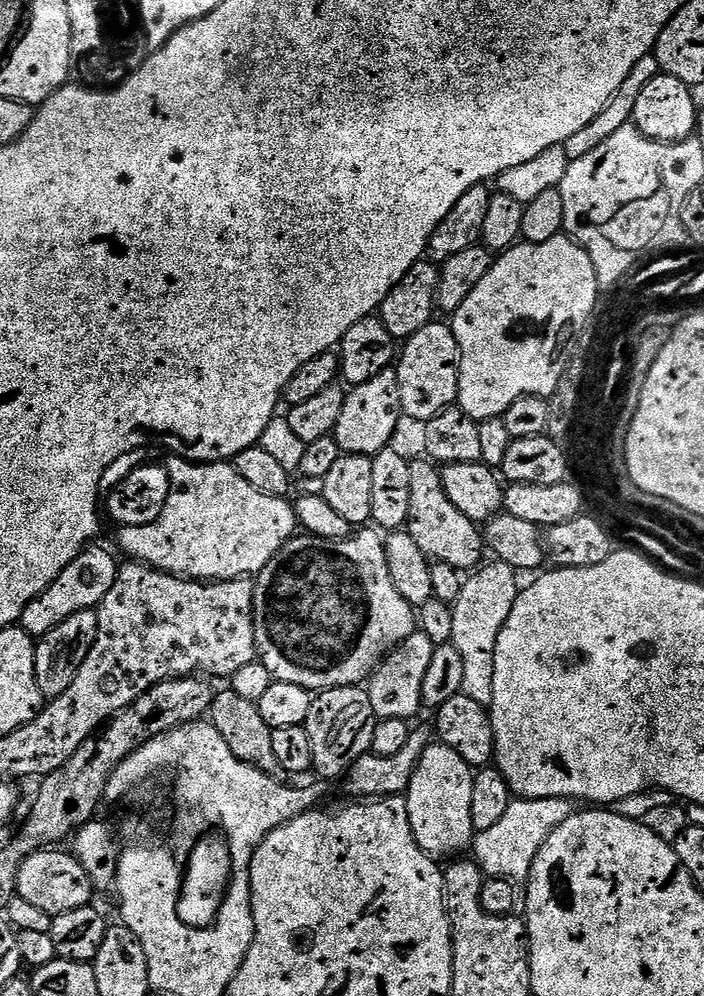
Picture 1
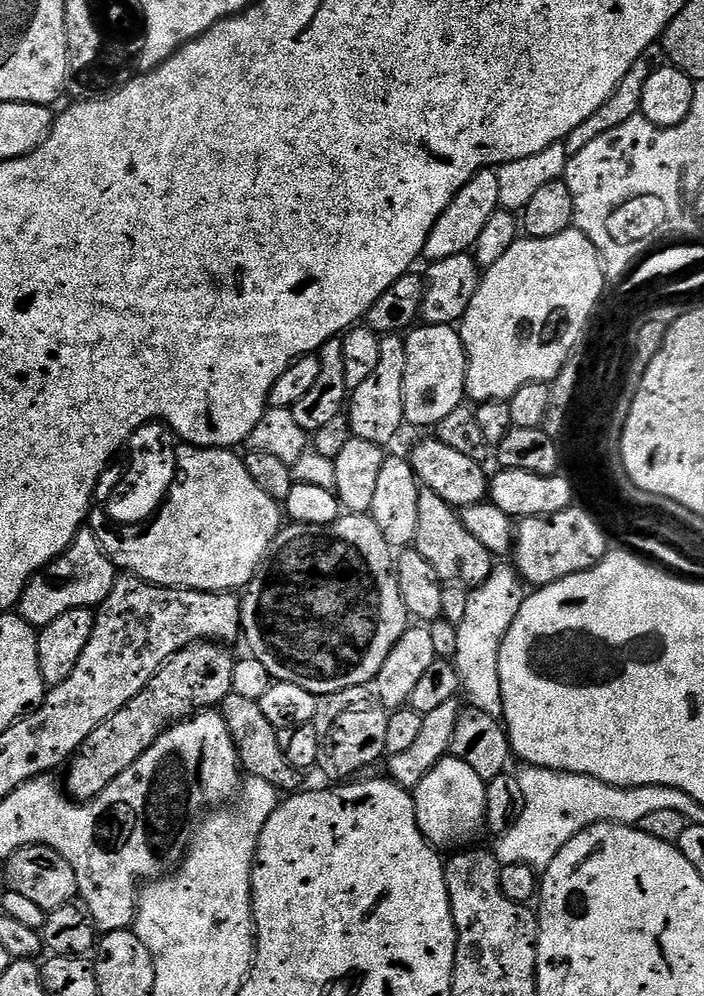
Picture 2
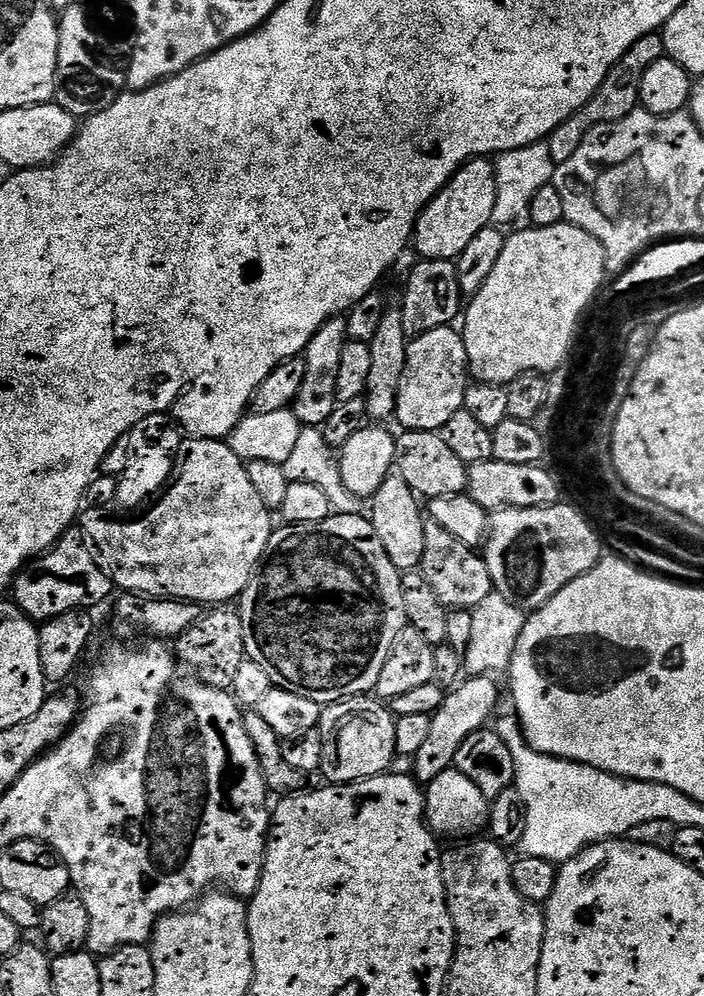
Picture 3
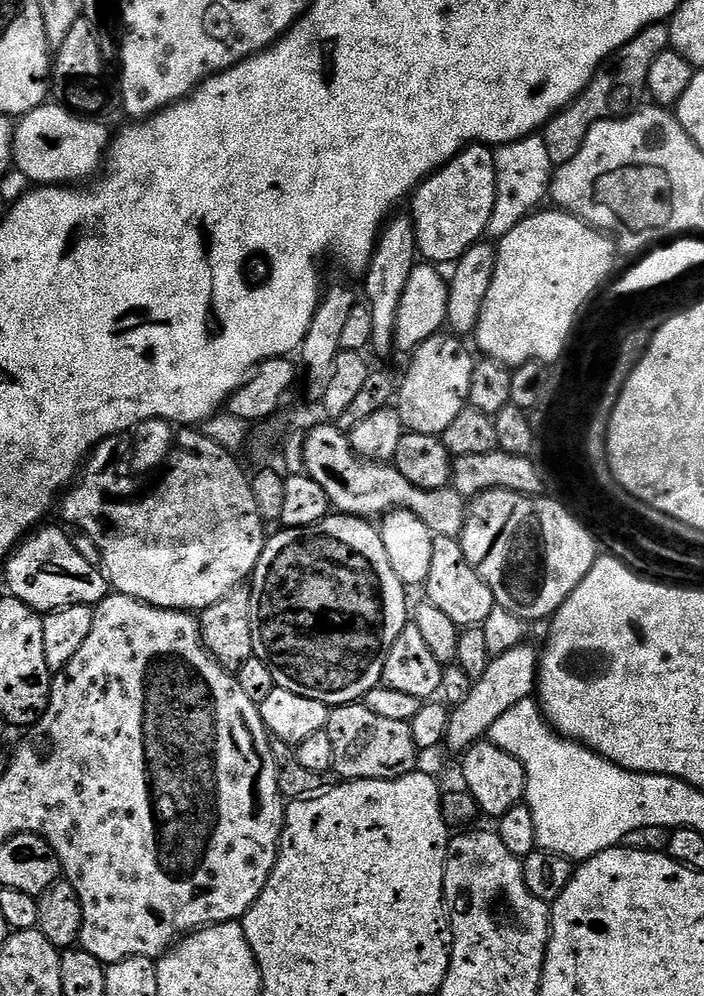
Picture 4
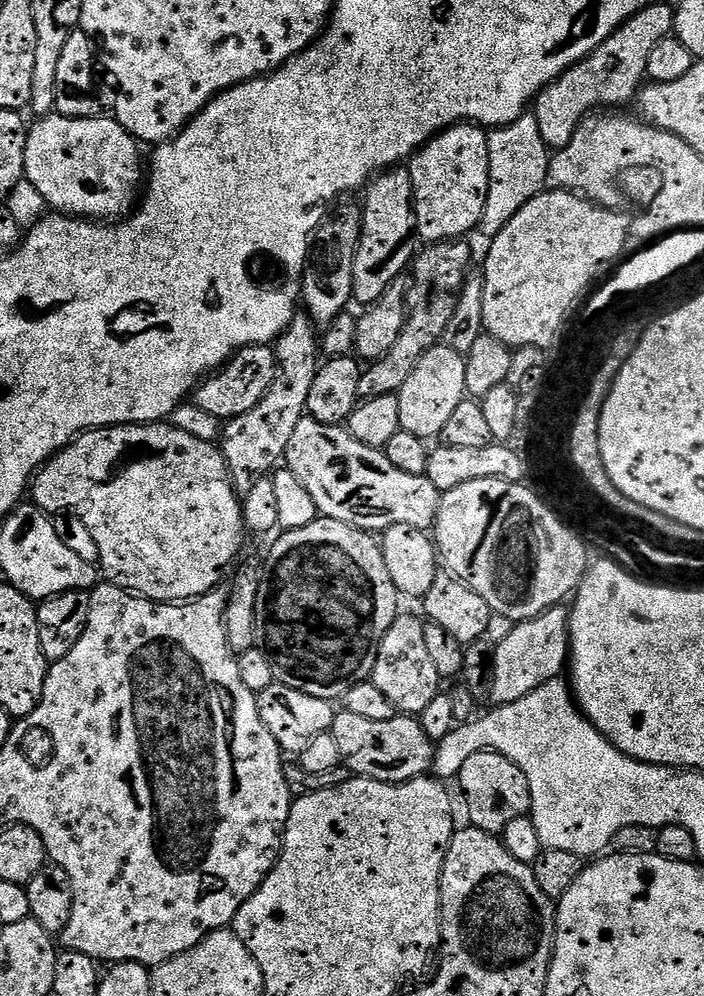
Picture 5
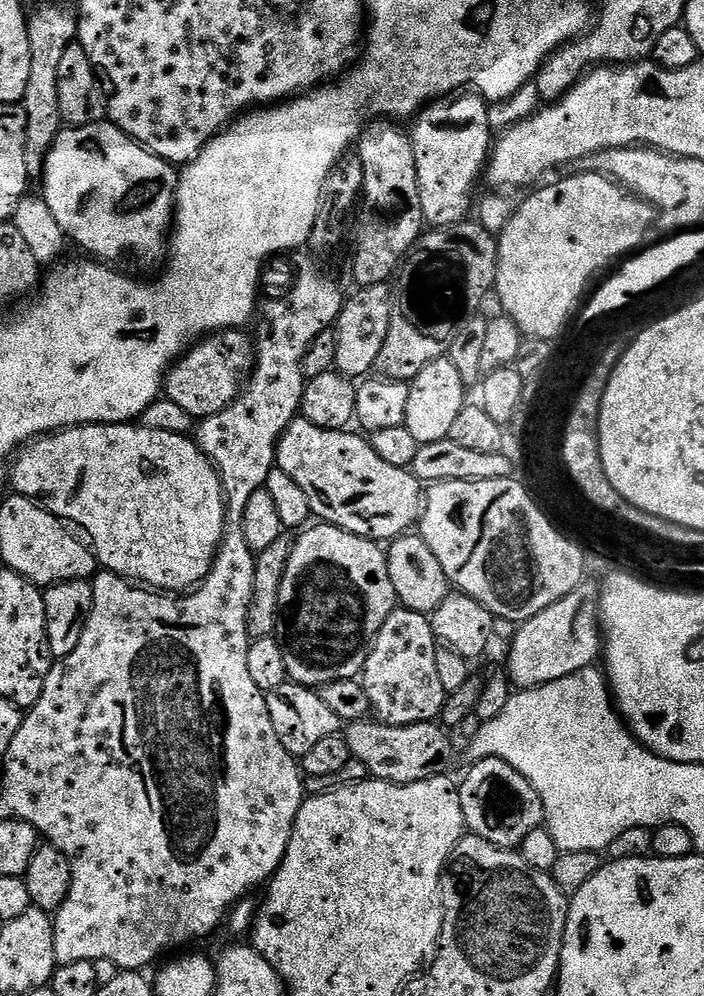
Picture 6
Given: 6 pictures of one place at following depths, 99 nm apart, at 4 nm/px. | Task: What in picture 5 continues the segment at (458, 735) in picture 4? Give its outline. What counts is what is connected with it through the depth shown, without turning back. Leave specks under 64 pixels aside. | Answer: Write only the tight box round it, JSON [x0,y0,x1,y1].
[491,606,570,706]

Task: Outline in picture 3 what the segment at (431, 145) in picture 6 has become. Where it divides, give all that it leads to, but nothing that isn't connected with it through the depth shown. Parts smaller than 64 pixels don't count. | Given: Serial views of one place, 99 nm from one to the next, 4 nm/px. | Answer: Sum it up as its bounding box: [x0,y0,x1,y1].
[414,159,496,261]

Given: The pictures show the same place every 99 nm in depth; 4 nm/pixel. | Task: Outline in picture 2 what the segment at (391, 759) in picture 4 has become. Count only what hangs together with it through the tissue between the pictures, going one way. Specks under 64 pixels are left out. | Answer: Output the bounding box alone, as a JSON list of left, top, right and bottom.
[315,687,389,782]

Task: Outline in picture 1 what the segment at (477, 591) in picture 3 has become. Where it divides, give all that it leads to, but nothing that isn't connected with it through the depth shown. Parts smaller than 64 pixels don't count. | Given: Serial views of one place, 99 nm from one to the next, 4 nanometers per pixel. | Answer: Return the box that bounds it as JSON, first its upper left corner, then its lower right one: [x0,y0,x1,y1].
[406,458,486,570]

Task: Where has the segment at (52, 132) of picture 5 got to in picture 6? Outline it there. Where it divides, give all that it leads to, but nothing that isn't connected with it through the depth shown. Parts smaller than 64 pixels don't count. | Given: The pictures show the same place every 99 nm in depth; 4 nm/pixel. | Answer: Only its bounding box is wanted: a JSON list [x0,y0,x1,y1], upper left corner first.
[42,122,178,268]

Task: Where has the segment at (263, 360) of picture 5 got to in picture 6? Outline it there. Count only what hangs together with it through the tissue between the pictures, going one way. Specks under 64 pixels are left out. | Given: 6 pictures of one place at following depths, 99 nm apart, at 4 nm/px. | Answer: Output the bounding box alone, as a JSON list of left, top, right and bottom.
[163,330,256,422]

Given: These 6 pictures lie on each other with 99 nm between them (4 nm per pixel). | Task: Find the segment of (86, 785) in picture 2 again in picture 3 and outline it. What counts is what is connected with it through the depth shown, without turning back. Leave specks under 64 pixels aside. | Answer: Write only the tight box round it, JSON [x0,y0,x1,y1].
[174,606,246,689]

